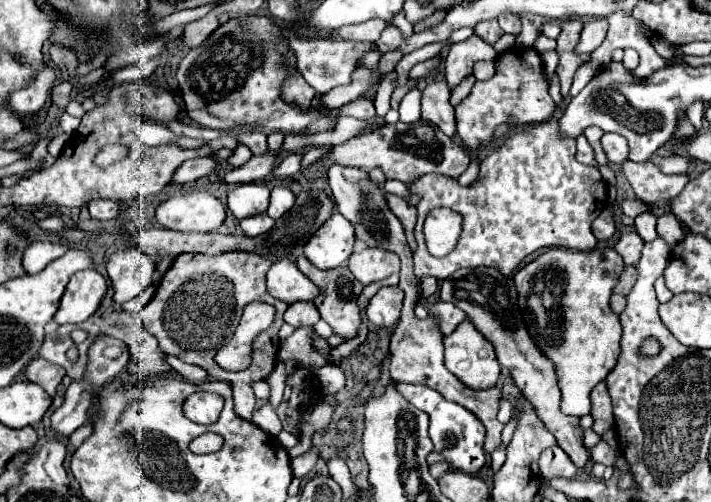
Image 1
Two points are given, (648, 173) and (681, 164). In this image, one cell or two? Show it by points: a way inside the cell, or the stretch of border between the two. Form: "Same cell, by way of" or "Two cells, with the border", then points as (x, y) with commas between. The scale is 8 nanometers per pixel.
Two cells, with the border (648, 160), (651, 161), (651, 163), (654, 163), (657, 167), (659, 167), (659, 169), (665, 175), (686, 174)

